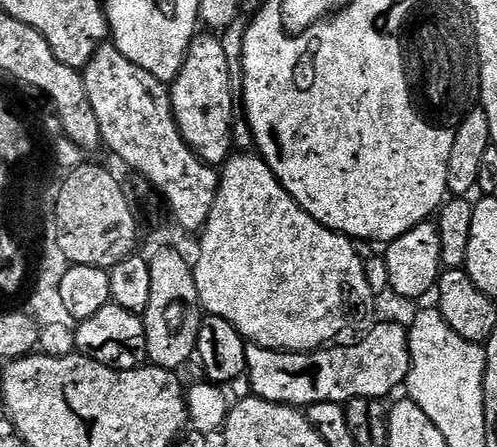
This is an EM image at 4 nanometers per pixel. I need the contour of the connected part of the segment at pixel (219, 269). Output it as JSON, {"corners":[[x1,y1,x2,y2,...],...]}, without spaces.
{"corners":[[232,154,227,157,226,164,222,165,219,172,219,189,217,198,213,202,213,210,207,219,207,225,203,227,199,240,199,257,194,257,195,281,197,282,197,294,202,311,209,316,225,318,238,330,243,339,260,344,262,348,272,348,282,352,318,352,320,348,334,345,348,339,350,332,362,333,370,329,375,315,374,300,376,293,372,292,369,282,366,281,364,261,357,254,354,243,341,232,334,232,332,228,326,228,321,222,317,222,307,211,283,189,281,182,273,174,273,170,258,154]]}

